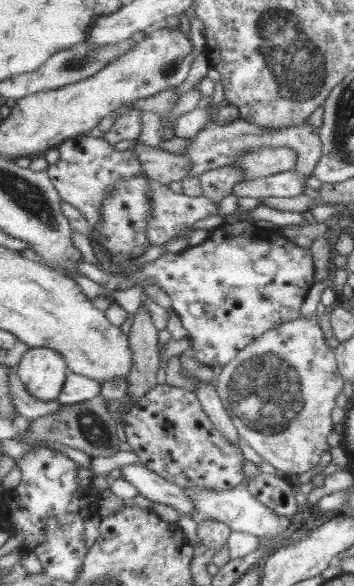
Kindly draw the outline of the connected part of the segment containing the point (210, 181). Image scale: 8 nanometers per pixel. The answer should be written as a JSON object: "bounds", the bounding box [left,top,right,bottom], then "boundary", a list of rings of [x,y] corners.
{"bounds":[200,164,244,202],"boundary":[[[236,164],[210,170],[200,177],[203,195],[220,202],[226,196],[235,194],[234,188],[242,182],[242,178],[244,171]]]}

